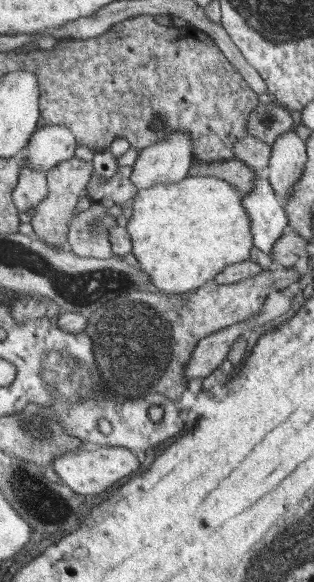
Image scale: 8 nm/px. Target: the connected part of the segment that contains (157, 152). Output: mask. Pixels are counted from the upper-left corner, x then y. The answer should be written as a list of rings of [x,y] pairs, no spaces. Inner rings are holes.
[[[185,130],[175,131],[166,139],[139,151],[130,180],[136,188],[153,184],[174,184],[189,176],[194,162],[194,145]]]

